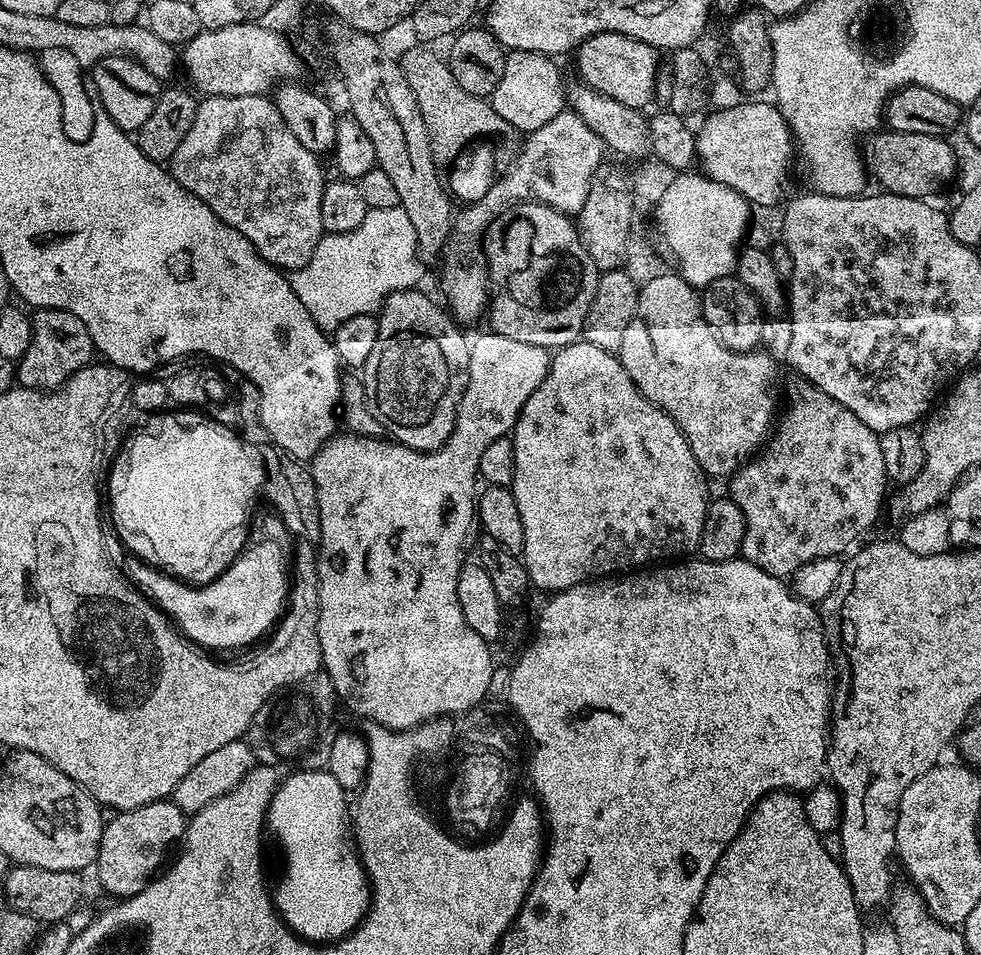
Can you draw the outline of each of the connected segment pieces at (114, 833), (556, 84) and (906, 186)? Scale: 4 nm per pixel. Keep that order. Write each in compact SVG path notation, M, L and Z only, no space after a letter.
M166 799L138 806L134 810L116 812L113 817L104 825L94 873L100 879L101 886L110 895L116 896L112 898L127 898L151 884L157 873L165 867L169 859L168 851L183 841L186 813L171 799Z
M509 51L504 58L502 82L492 92L490 103L495 112L506 118L509 129L532 133L566 108L566 83L560 77L560 68L555 59L541 52Z
M880 130L871 140L872 149L866 152L866 160L871 175L872 172L876 175L883 191L899 196L928 198L939 184L944 184L951 176L953 179L957 175L955 150L943 136Z

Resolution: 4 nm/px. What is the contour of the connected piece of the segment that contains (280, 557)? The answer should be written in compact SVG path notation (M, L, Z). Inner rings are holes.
M280 545L277 550L270 550L270 558L242 560L238 566L232 563L221 574L224 580L218 577L203 586L184 583L133 556L125 557L120 569L124 578L152 600L164 614L172 612L180 618L182 626L194 636L194 644L211 650L213 646L242 644L266 628L282 600L282 565L285 562L286 552Z

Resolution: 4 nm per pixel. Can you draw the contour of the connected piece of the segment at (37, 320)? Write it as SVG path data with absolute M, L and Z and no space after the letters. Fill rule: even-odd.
M41 308L32 316L30 350L14 368L14 376L21 388L36 388L47 392L62 387L78 370L93 363L94 349L86 326L74 314L57 308Z

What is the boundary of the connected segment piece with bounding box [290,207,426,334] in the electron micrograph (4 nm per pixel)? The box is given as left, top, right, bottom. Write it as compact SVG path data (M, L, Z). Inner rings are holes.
M401 207L390 210L370 208L366 218L362 218L356 229L346 234L325 234L318 242L314 254L310 254L310 262L306 262L306 266L301 268L291 269L290 279L294 294L298 294L298 302L306 306L310 318L314 318L314 322L324 333L331 334L338 326L342 326L342 322L346 322L346 318L379 313L390 293L416 288L424 273L426 268L420 262L413 223L406 216L406 210Z

